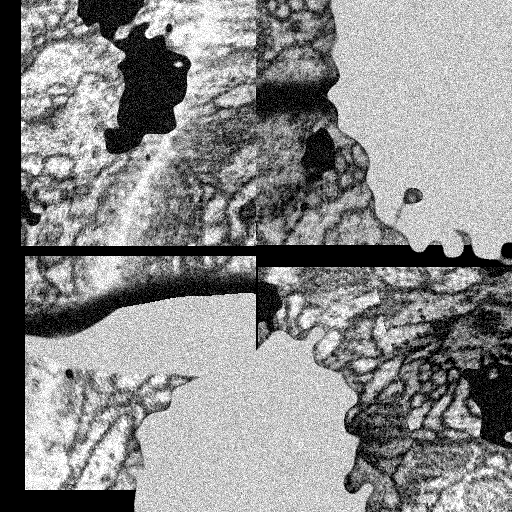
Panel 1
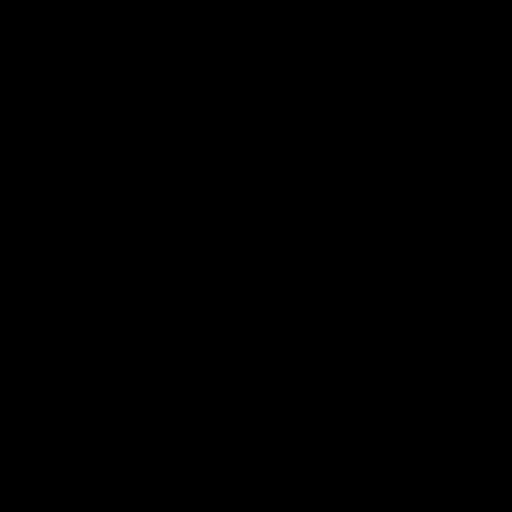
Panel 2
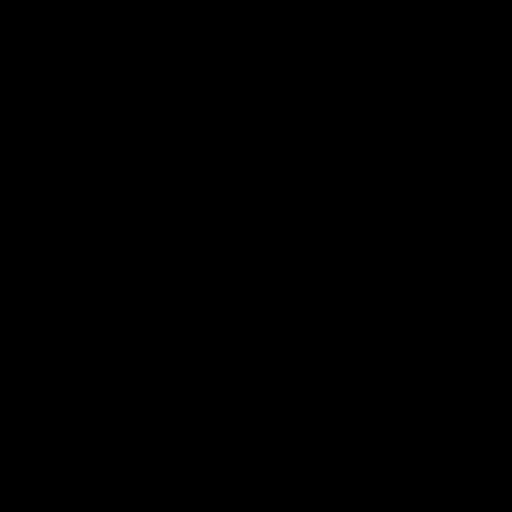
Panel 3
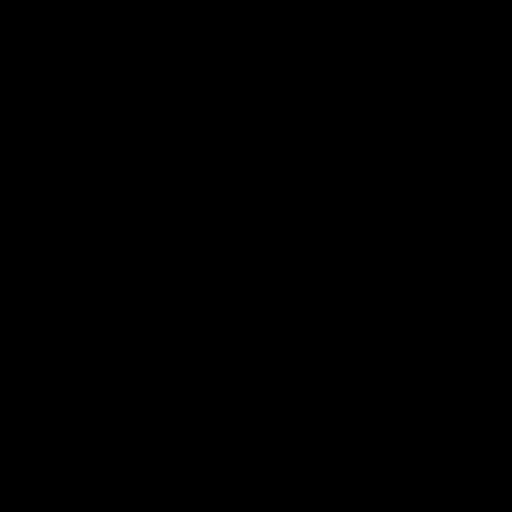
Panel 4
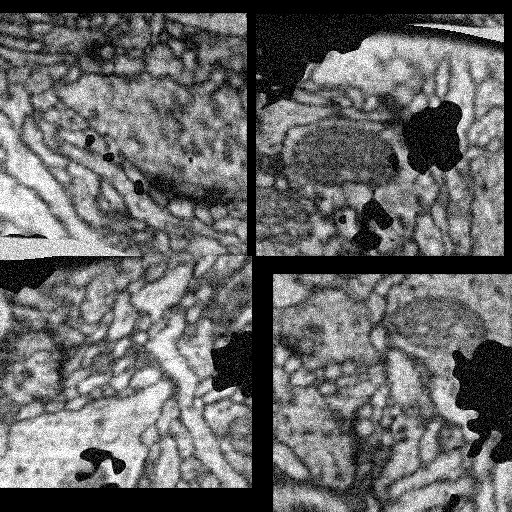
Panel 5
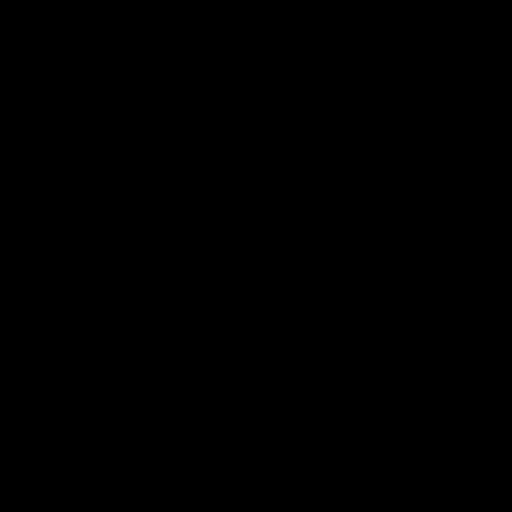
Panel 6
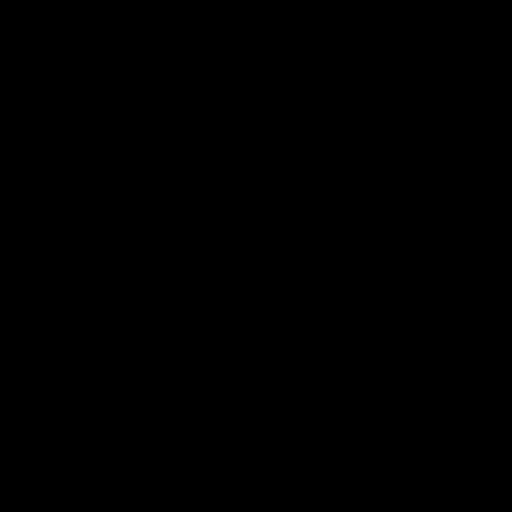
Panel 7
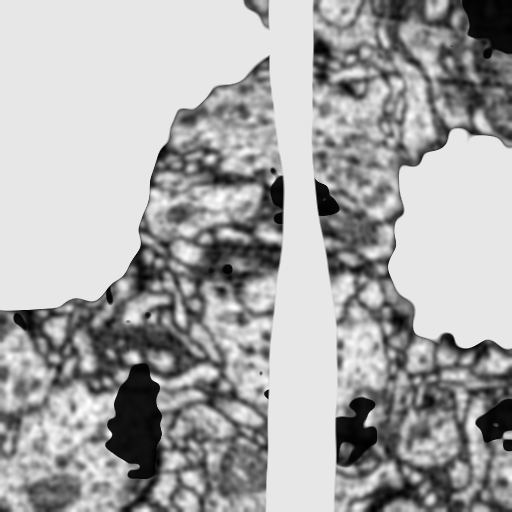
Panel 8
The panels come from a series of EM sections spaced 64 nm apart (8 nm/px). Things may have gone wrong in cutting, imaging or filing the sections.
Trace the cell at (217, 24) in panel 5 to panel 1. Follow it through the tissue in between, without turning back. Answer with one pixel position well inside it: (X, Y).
(464, 277)

